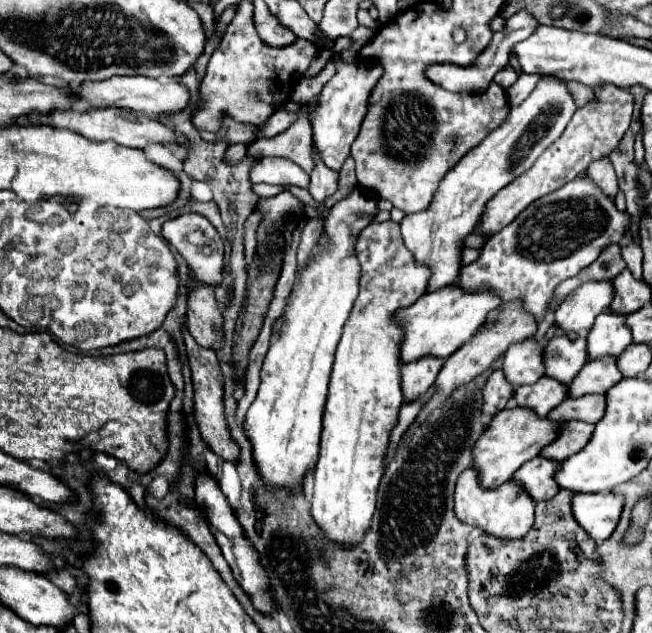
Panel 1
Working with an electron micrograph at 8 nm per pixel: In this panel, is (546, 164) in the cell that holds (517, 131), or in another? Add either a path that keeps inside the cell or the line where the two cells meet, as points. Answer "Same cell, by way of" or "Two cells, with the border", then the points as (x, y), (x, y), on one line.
Two cells, with the border (510, 183), (513, 179), (519, 177), (521, 173), (530, 169), (535, 164), (535, 161), (547, 150), (547, 147), (557, 141), (567, 128)

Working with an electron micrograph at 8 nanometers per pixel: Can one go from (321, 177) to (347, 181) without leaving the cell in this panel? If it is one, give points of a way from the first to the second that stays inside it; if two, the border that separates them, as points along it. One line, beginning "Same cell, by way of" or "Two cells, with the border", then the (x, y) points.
Two cells, with the border (322, 205), (329, 197), (332, 197), (333, 193), (335, 193), (335, 191), (337, 190), (338, 172)

